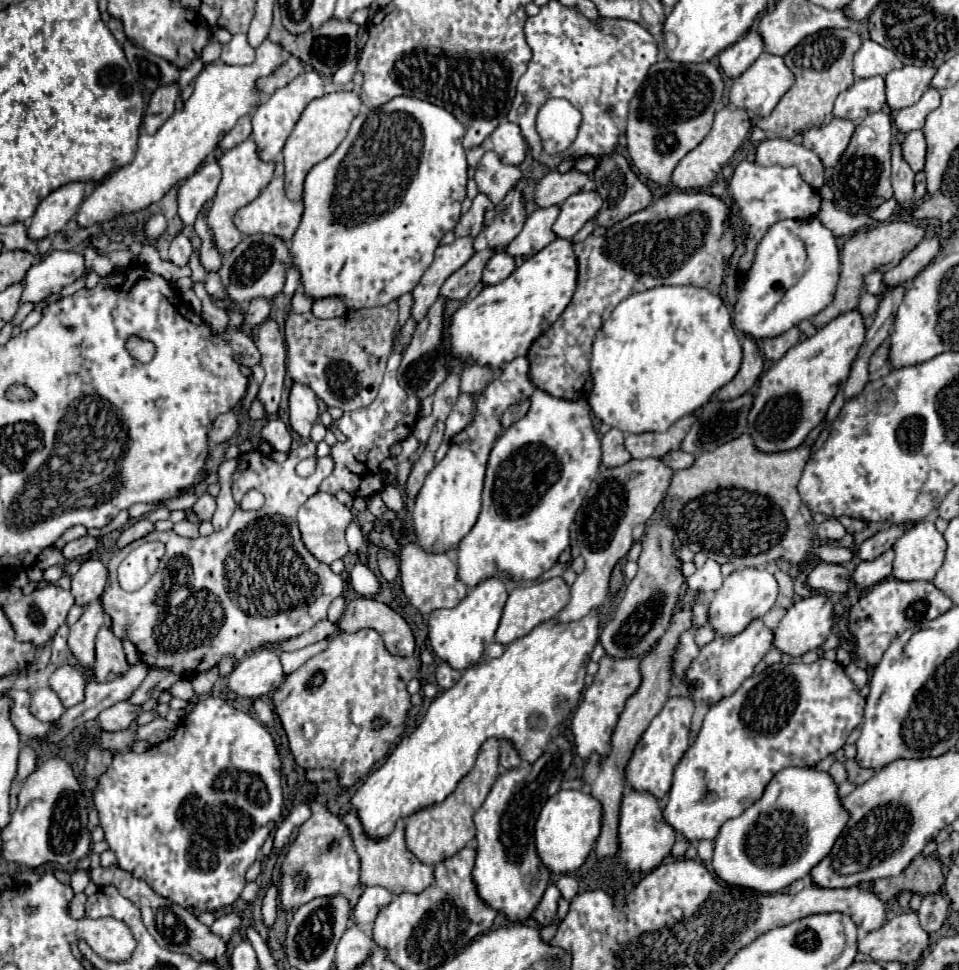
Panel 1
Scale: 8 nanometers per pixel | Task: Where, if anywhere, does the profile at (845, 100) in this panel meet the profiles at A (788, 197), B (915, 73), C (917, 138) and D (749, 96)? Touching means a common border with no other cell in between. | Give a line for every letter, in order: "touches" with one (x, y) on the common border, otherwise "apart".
A: apart
B: touches (885, 91)
C: apart
D: apart

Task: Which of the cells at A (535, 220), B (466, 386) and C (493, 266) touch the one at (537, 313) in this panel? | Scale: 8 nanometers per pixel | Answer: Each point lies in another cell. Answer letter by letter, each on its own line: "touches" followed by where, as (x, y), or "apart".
A: touches (541, 249)
B: touches (482, 365)
C: touches (502, 280)

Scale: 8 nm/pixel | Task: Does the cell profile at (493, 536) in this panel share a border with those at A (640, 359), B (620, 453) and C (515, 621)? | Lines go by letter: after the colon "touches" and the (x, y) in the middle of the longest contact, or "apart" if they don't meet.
A: touches (588, 405)
B: touches (600, 451)
C: touches (523, 583)

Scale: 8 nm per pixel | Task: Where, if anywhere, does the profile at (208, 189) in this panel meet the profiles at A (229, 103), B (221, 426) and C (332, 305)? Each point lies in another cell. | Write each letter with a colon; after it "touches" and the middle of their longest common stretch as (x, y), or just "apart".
A: touches (195, 170)
B: apart
C: apart

